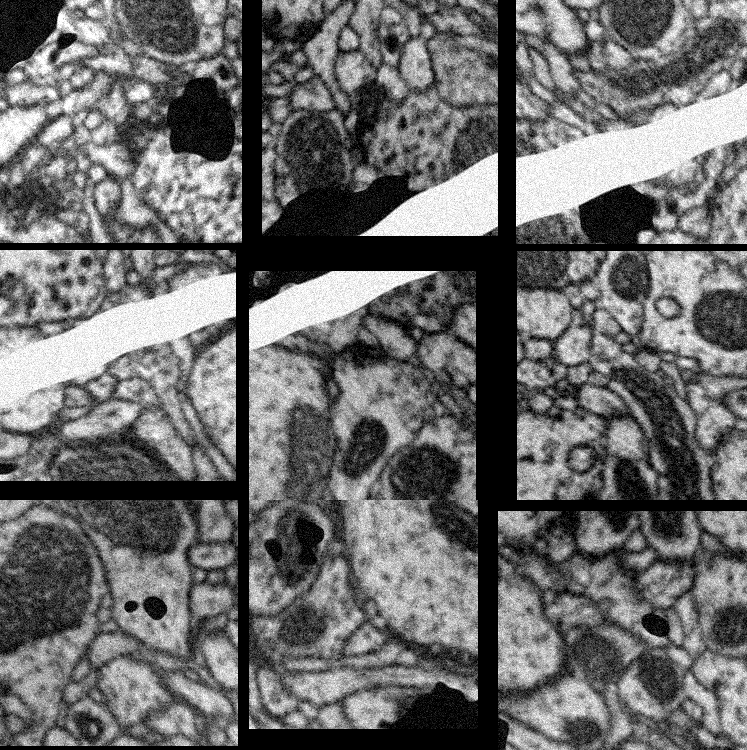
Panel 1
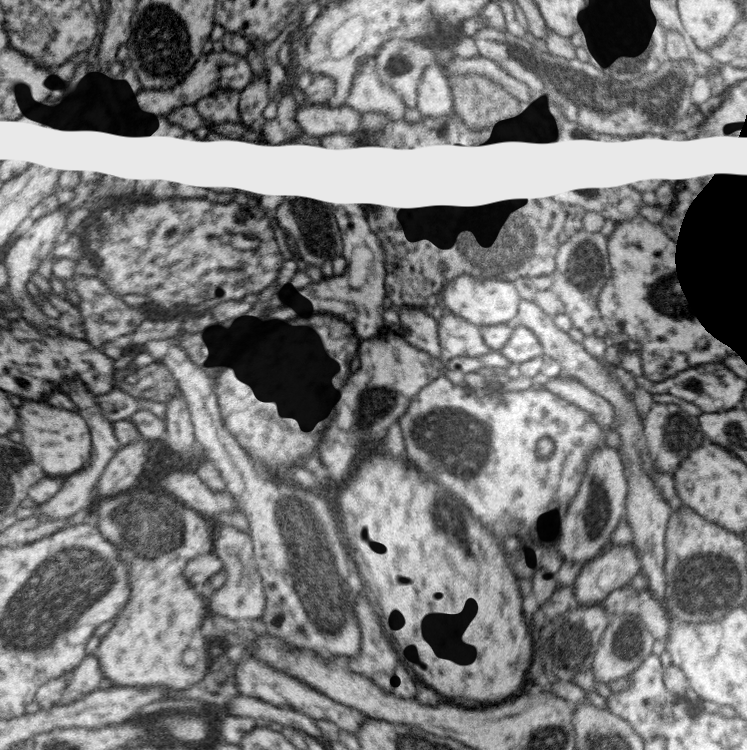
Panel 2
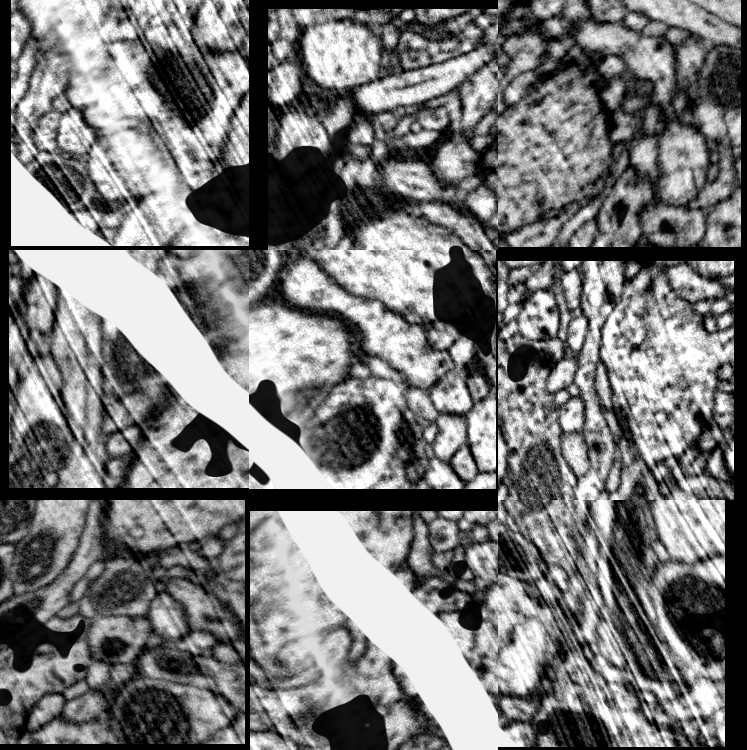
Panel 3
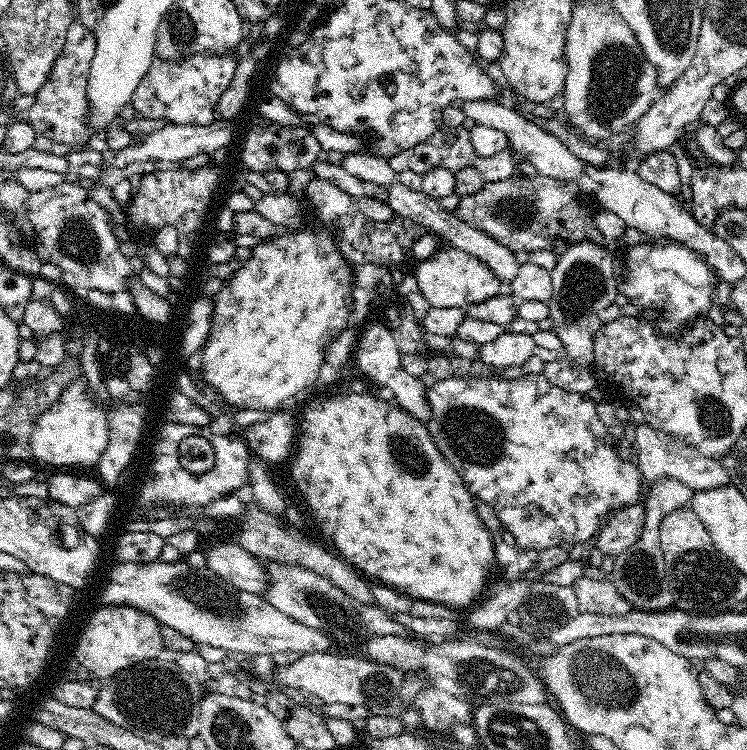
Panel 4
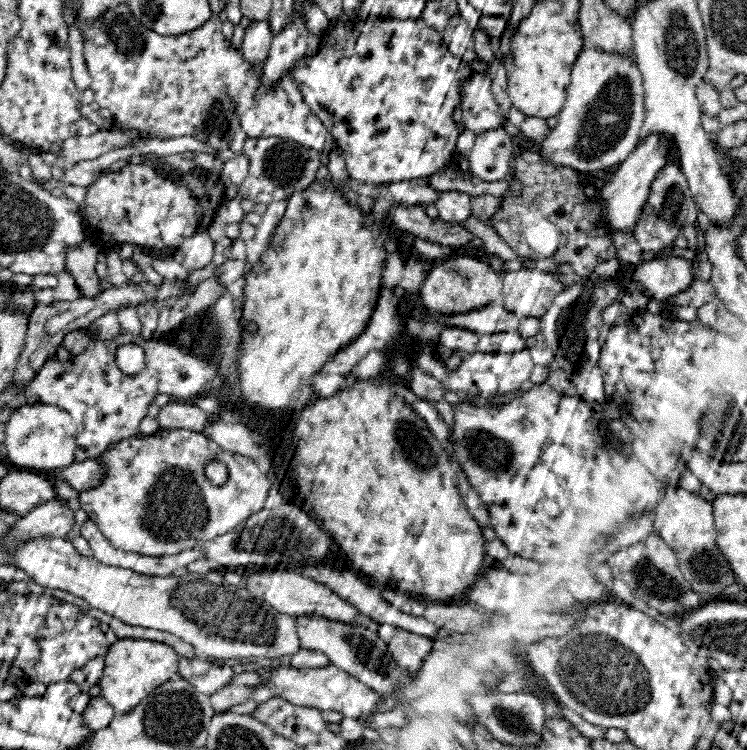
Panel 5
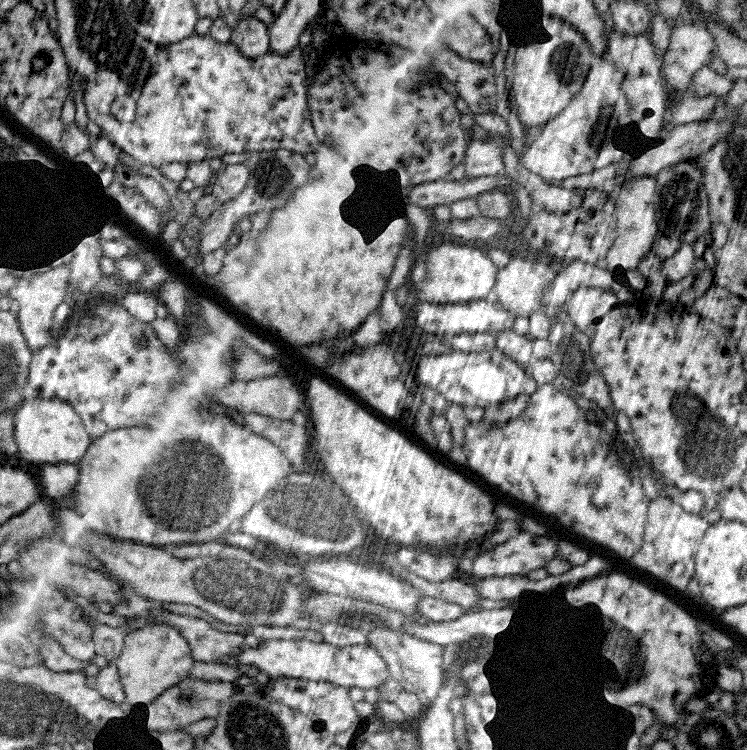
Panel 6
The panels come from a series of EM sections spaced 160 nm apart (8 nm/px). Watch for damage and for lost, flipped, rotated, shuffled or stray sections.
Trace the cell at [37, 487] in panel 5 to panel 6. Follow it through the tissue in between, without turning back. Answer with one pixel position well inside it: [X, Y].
[9, 492]

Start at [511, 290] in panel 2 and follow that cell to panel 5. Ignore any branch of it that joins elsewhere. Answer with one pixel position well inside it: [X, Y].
[463, 283]

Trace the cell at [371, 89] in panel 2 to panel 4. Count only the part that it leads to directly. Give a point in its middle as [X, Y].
[412, 204]

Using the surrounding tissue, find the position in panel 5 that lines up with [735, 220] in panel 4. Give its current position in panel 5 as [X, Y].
[736, 229]

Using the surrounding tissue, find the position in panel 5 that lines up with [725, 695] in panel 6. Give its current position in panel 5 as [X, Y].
[714, 711]

